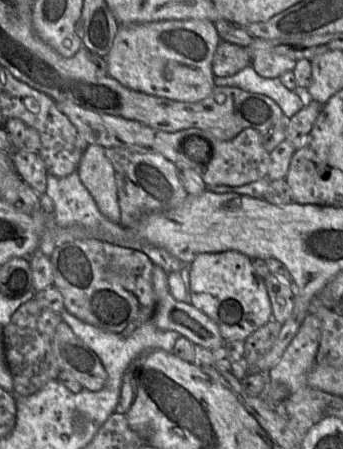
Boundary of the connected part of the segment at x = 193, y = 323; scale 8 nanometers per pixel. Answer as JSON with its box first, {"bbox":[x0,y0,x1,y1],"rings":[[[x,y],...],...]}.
{"bbox":[151,265,225,350],"rings":[[[158,265],[153,266],[152,283],[156,296],[156,305],[151,319],[157,328],[176,331],[188,338],[193,344],[198,344],[209,350],[213,350],[220,345],[224,346],[225,341],[213,320],[189,302],[178,301],[172,296],[168,286],[168,274]]]}

